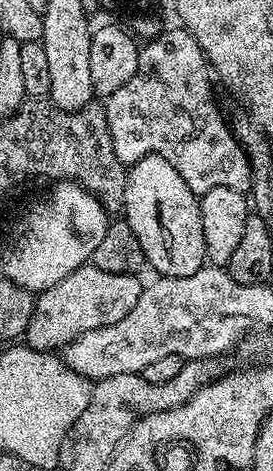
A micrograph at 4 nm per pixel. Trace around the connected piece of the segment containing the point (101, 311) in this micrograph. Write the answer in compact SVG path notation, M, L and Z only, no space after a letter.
M86 265L67 273L63 281L51 285L51 289L40 292L33 300L31 321L27 325L23 339L37 351L56 352L71 341L91 333L91 329L103 329L115 325L115 321L127 317L141 296L142 280L137 275L123 273L103 273L103 269Z

